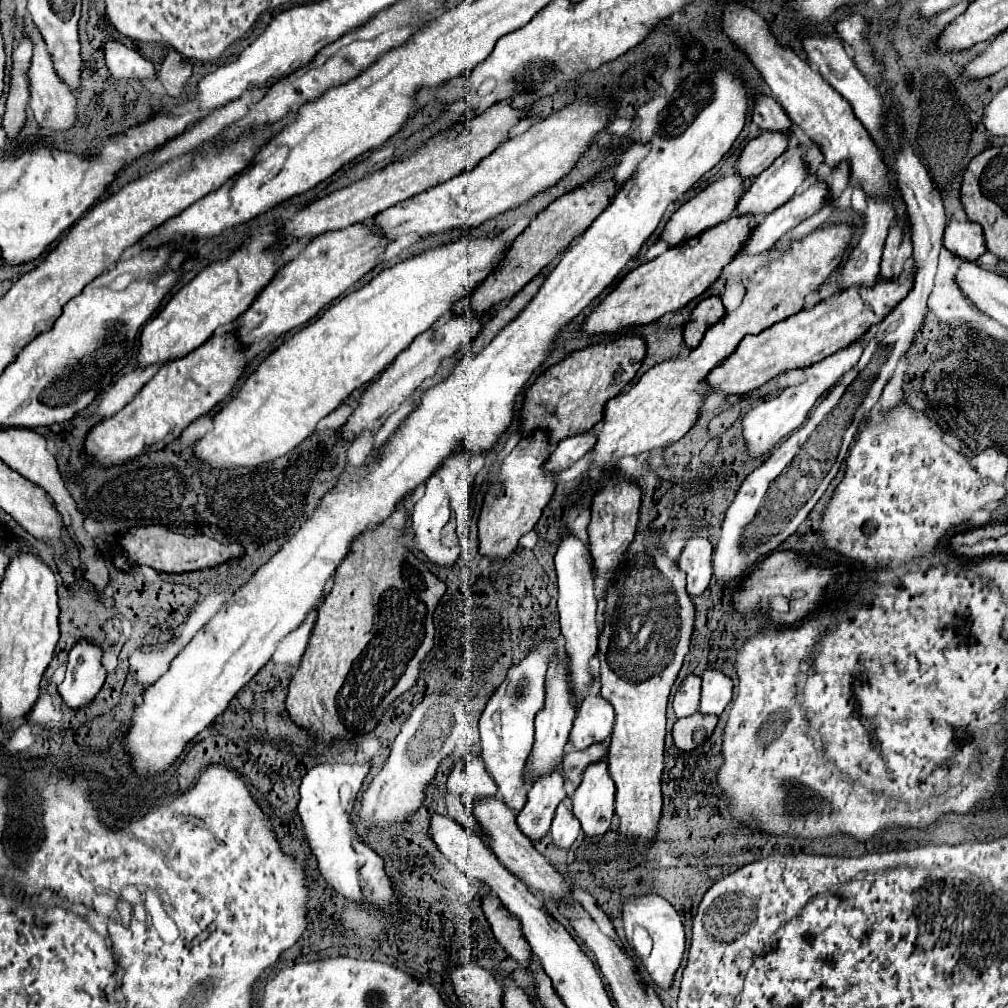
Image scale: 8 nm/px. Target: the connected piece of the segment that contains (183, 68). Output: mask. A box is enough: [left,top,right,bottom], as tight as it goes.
[155,49,191,97]

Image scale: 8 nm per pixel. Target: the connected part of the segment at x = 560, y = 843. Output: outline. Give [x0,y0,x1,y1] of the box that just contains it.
[551,803,581,849]

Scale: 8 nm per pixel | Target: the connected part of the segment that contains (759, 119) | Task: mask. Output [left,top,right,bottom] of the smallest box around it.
[753,95,793,137]

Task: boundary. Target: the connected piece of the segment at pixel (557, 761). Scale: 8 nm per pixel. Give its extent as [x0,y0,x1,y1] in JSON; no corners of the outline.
[525,655,575,783]

